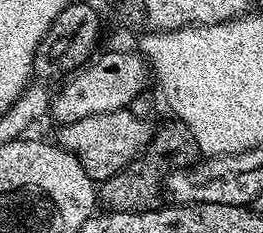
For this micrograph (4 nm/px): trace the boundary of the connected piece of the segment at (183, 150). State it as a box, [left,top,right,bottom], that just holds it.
[96,118,200,212]

